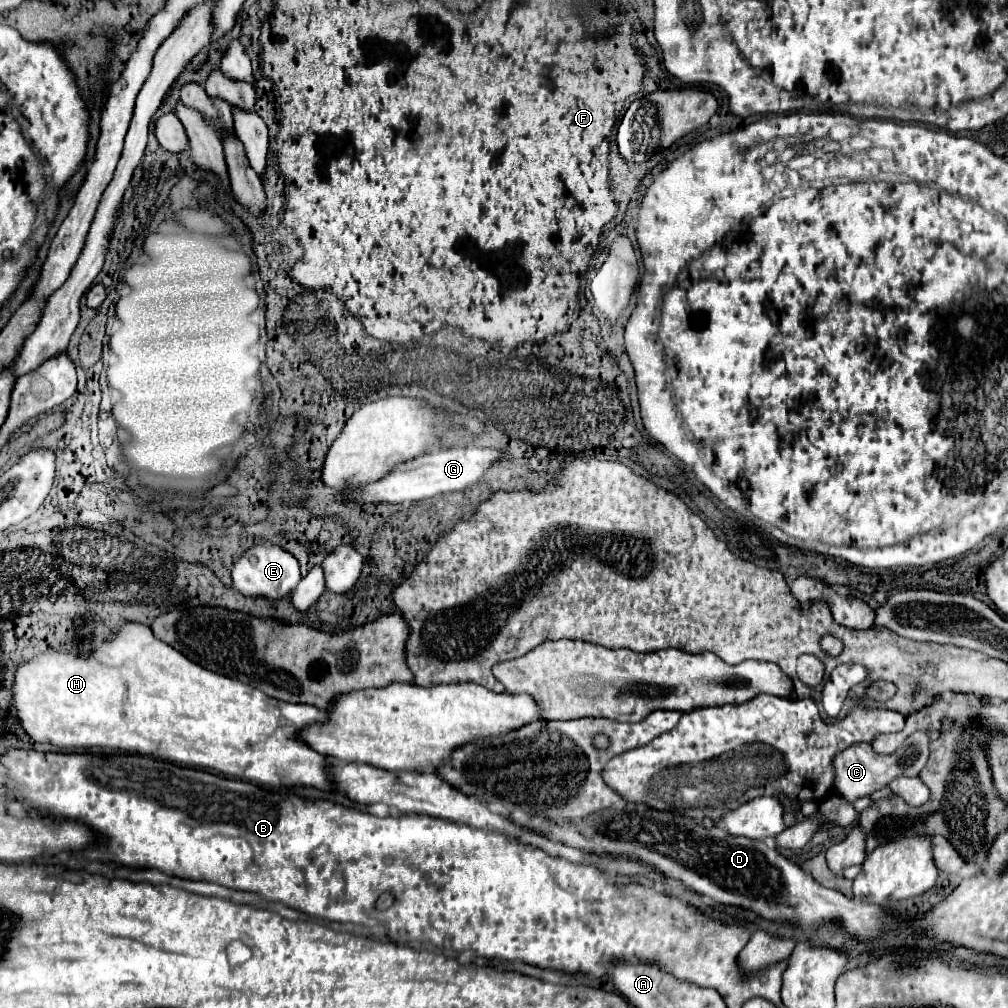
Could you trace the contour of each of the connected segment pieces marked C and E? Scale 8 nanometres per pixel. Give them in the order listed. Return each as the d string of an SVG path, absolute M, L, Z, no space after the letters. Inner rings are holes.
M914 733L910 735L904 745L890 753L890 755L880 755L872 749L872 745L868 743L860 743L860 745L852 745L852 749L846 749L846 753L840 753L834 761L836 765L836 783L834 783L834 793L838 797L844 797L850 805L854 805L856 799L862 797L870 797L872 793L886 789L890 785L892 779L896 779L898 775L908 775L908 777L918 777L920 771L924 769L926 761L928 761L928 741L936 739L938 733L926 735L926 733Z
M266 545L252 547L242 557L236 559L234 569L232 569L234 589L248 599L264 597L268 601L280 601L296 589L300 579L302 579L302 573L300 573L300 565L298 565L296 557L292 557L288 551L284 551L276 545L274 547L266 547Z

